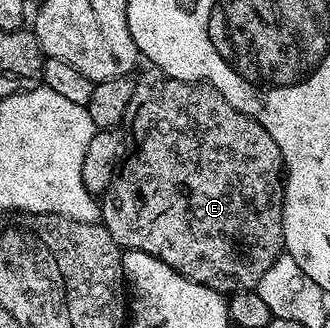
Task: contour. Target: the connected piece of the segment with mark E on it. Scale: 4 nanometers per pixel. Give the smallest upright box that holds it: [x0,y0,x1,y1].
[100,69,285,293]

